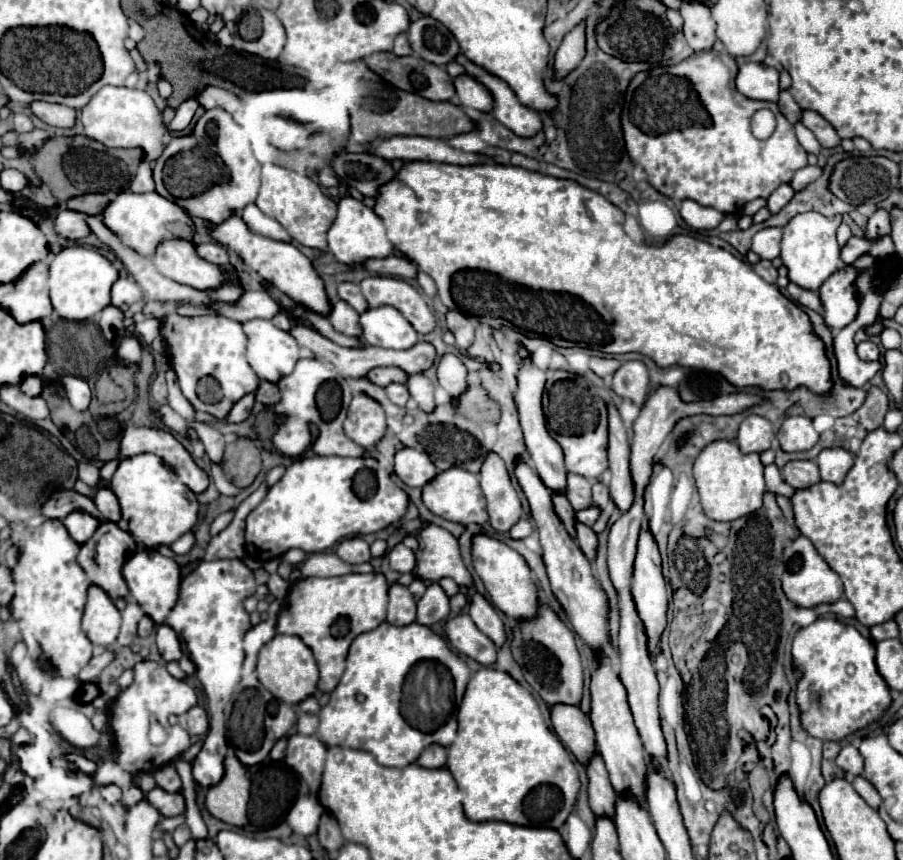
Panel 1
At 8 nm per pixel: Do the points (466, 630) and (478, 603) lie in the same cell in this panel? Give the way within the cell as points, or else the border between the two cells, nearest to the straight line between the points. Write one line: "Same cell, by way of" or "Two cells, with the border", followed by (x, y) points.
Two cells, with the border (466, 611), (477, 625), (477, 628), (480, 628), (481, 632), (484, 632), (498, 649)

